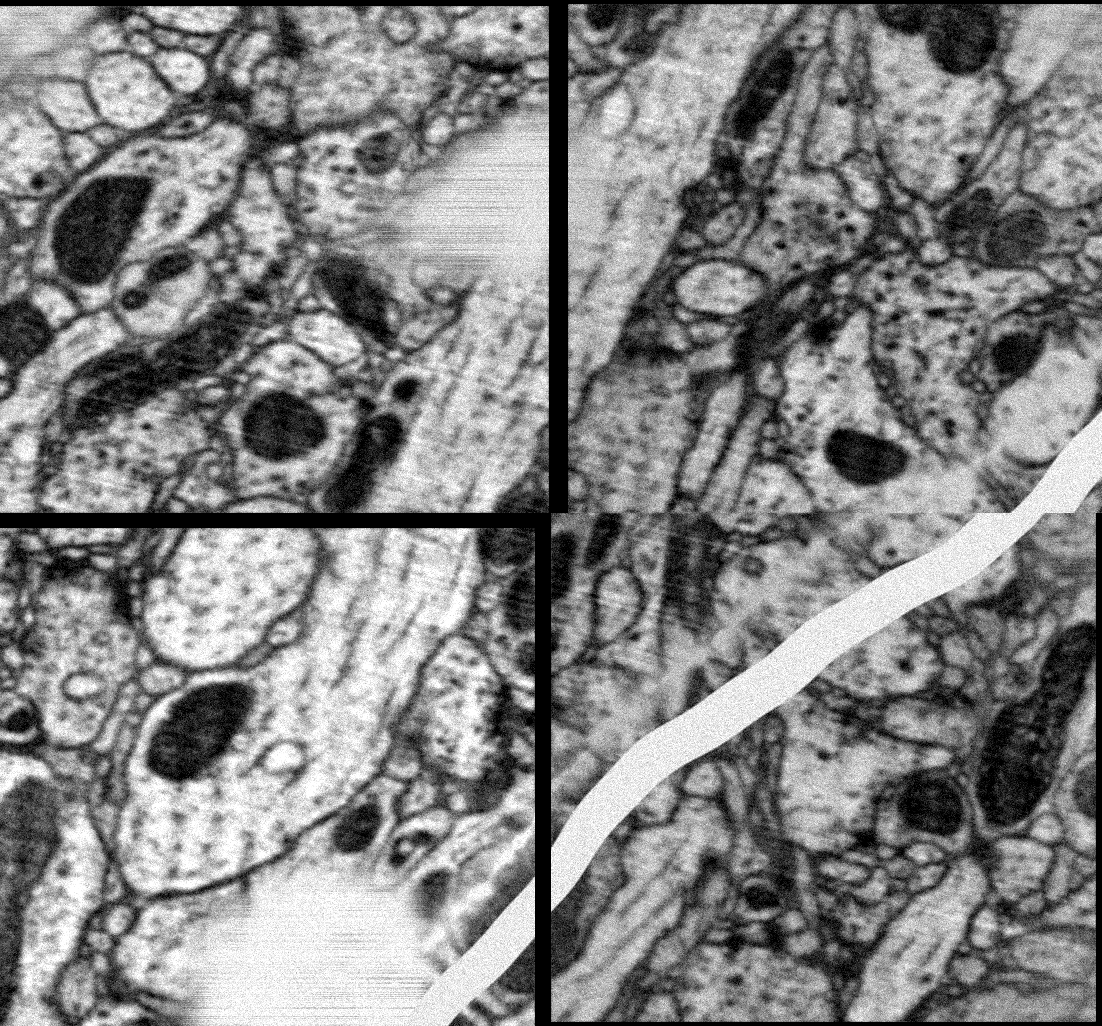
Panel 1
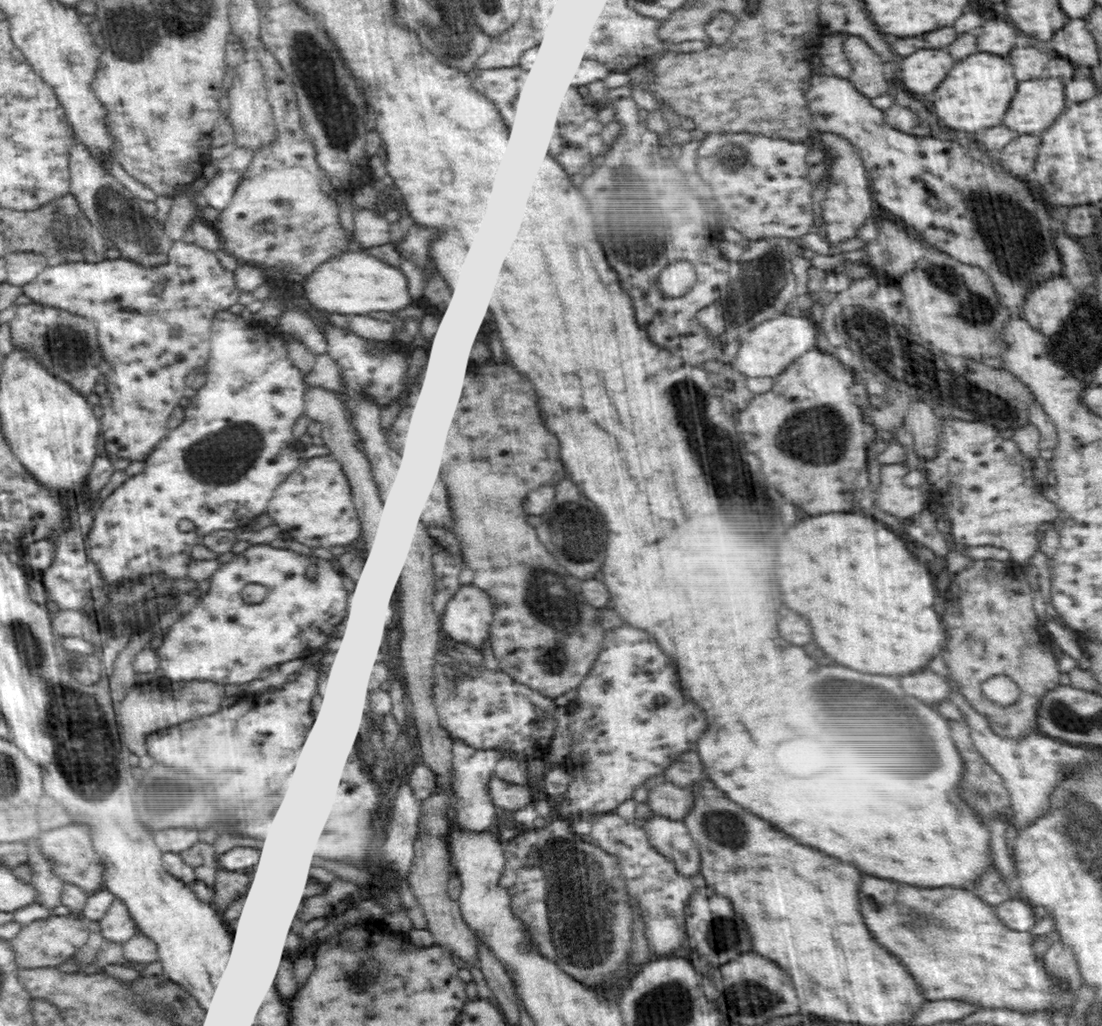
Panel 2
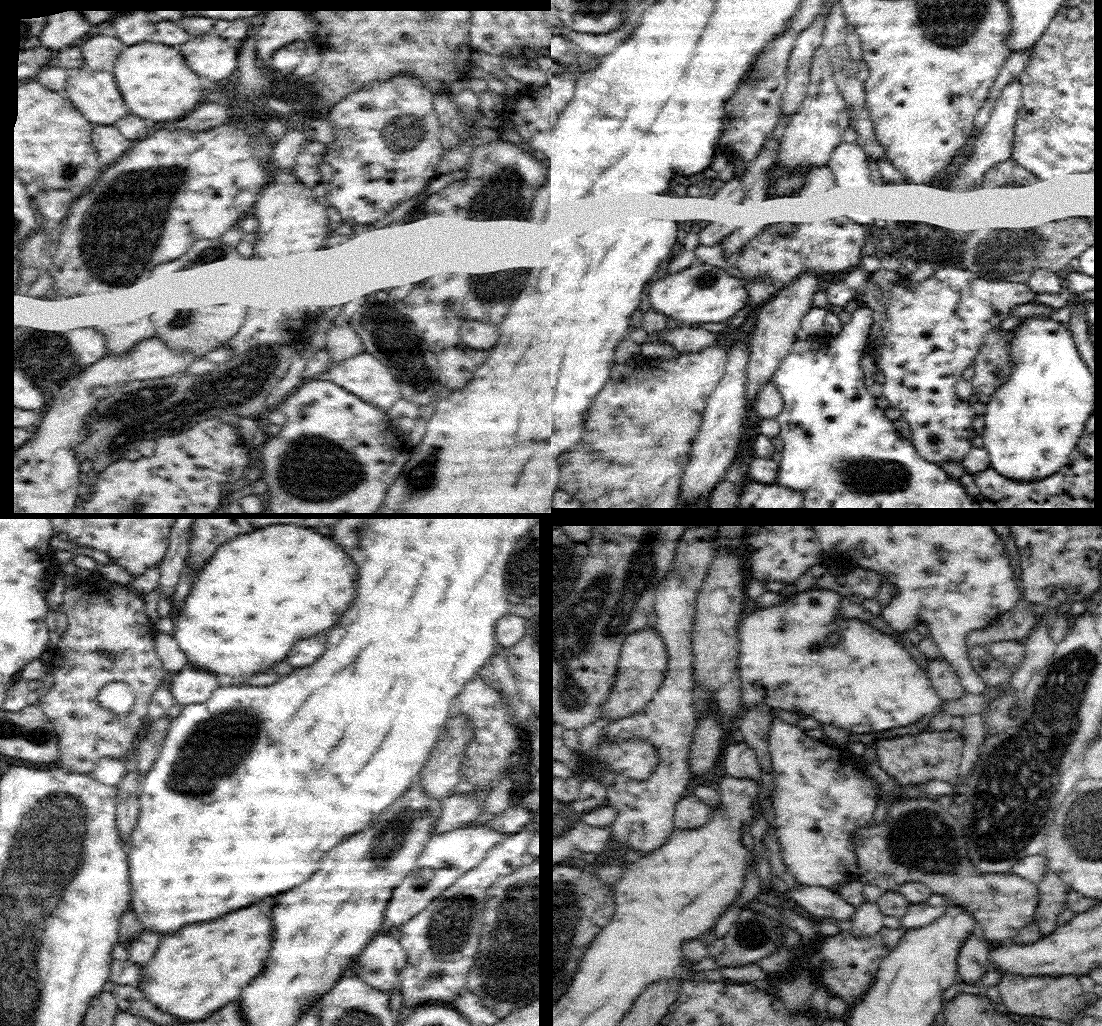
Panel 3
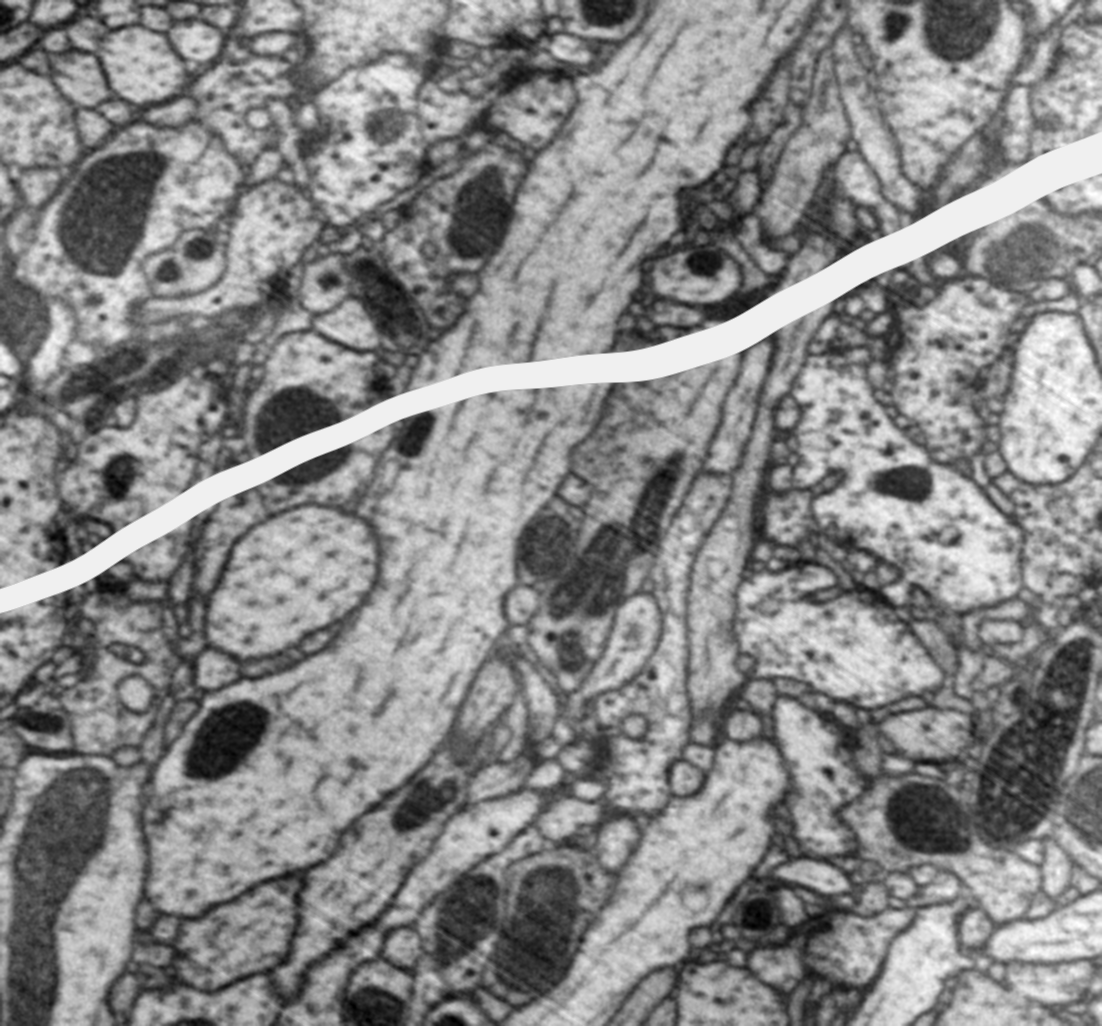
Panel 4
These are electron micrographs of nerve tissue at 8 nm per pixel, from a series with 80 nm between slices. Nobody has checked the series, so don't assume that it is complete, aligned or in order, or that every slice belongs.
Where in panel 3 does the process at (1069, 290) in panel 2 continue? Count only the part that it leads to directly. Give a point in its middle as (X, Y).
(89, 346)

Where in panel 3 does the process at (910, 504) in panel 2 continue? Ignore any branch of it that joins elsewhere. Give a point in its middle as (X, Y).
(214, 525)

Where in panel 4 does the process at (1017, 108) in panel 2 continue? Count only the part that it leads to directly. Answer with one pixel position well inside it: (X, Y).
(79, 76)

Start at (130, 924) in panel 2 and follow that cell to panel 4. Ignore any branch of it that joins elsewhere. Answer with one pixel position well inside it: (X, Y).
(975, 927)

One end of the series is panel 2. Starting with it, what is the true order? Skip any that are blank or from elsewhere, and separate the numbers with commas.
2, 1, 3, 4

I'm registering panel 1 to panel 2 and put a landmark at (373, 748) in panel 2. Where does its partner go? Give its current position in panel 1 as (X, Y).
(762, 749)

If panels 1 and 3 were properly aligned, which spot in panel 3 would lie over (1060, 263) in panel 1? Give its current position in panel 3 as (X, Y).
(1052, 276)

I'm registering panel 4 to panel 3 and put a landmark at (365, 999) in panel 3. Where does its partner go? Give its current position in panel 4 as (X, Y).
(380, 982)

